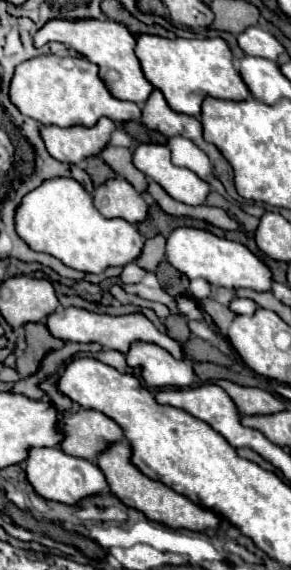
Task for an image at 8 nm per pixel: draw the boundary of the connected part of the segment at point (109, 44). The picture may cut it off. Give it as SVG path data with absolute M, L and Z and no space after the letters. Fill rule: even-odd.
M53 18L53 20L47 20L33 36L33 46L41 48L43 44L47 42L61 42L73 50L77 50L79 54L83 54L85 58L89 58L91 62L95 62L99 66L99 74L101 78L105 80L107 88L111 90L111 94L119 100L131 100L131 102L137 102L137 104L143 104L153 86L145 80L143 72L141 72L141 66L139 66L139 60L133 52L135 48L135 38L131 36L131 32L121 24L121 22L115 22L115 20L97 20L97 18L91 18L91 20L65 20L65 18ZM109 72L117 72L119 78L117 80L107 80Z

